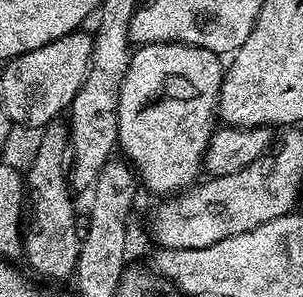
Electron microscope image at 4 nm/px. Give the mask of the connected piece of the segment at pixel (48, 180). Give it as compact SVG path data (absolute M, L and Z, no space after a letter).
M62 122L48 123L42 128L39 144L35 147L35 160L25 171L25 187L35 194L35 212L31 215L31 228L26 228L21 239L21 251L27 263L43 279L67 279L75 274L79 260L80 241L76 234L77 216L71 208L73 191L68 174L72 166L72 148L69 131Z

